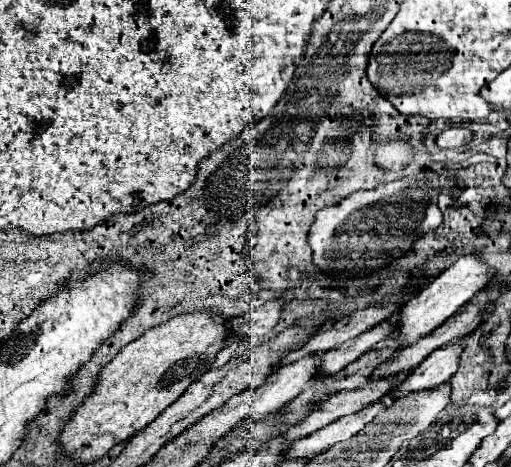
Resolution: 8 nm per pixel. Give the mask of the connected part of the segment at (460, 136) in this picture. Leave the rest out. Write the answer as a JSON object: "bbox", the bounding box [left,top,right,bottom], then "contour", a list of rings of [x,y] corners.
{"bbox":[437,127,471,149],"contour":[[[449,127],[437,137],[437,145],[441,149],[455,149],[467,145],[471,141],[471,131],[467,127]]]}

